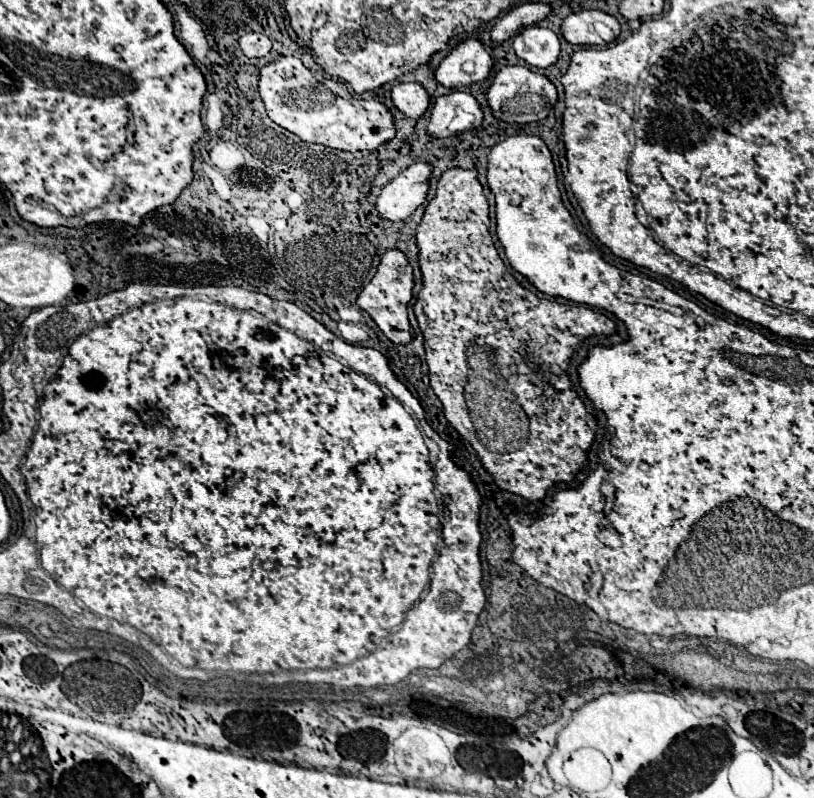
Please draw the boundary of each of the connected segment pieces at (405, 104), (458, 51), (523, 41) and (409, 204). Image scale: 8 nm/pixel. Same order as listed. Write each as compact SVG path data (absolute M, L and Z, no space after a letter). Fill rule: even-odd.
M410 82L410 84L396 84L392 88L392 100L400 112L404 112L408 118L420 118L428 110L430 98L422 84Z
M476 38L462 40L442 60L436 70L436 80L446 88L462 88L474 82L482 82L490 76L496 58Z
M528 26L514 38L514 50L516 56L526 60L530 66L548 68L558 60L560 40L550 28Z
M416 162L388 182L376 202L378 212L388 220L406 220L424 200L430 188L432 166Z

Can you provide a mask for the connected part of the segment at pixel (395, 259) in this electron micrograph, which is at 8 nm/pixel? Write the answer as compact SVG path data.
M392 248L386 250L382 256L382 262L378 266L378 272L370 280L370 284L360 292L358 296L358 306L366 310L372 320L378 324L378 328L396 344L406 344L410 342L410 322L408 322L408 302L412 300L412 288L414 288L414 274L412 266L408 264L408 258L402 250Z

